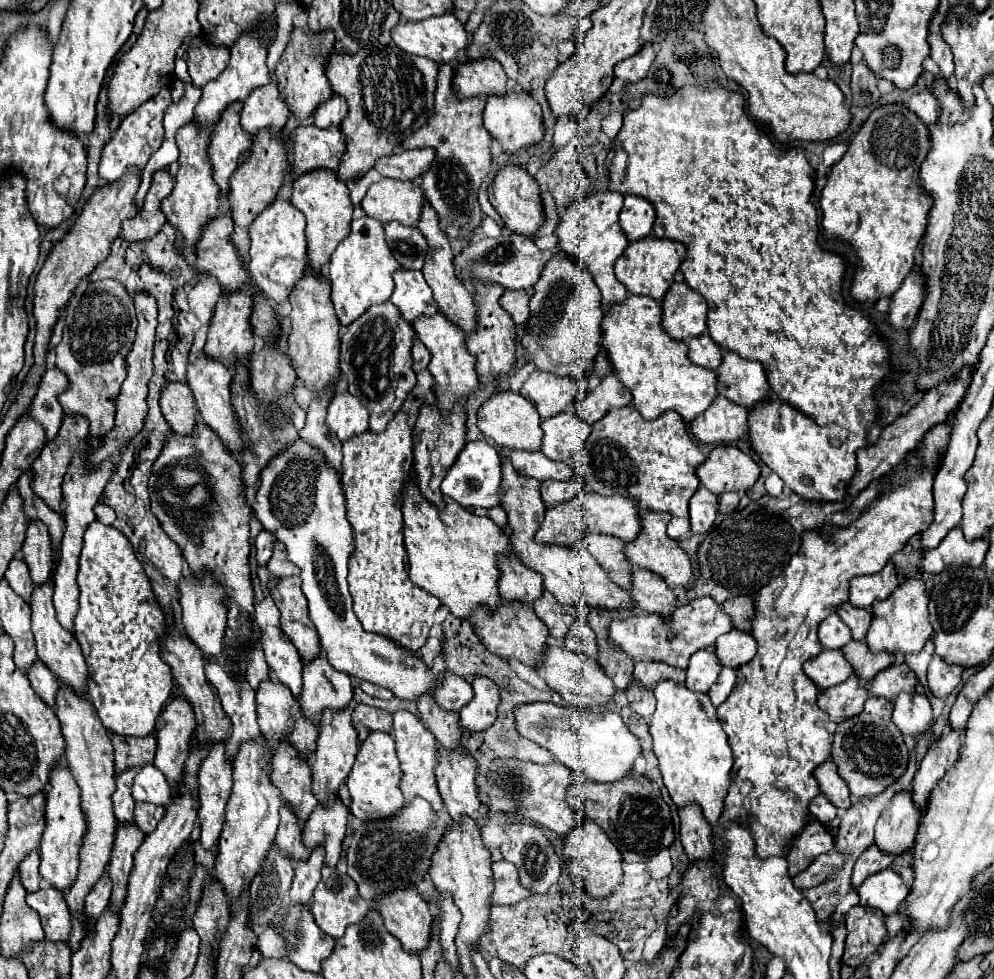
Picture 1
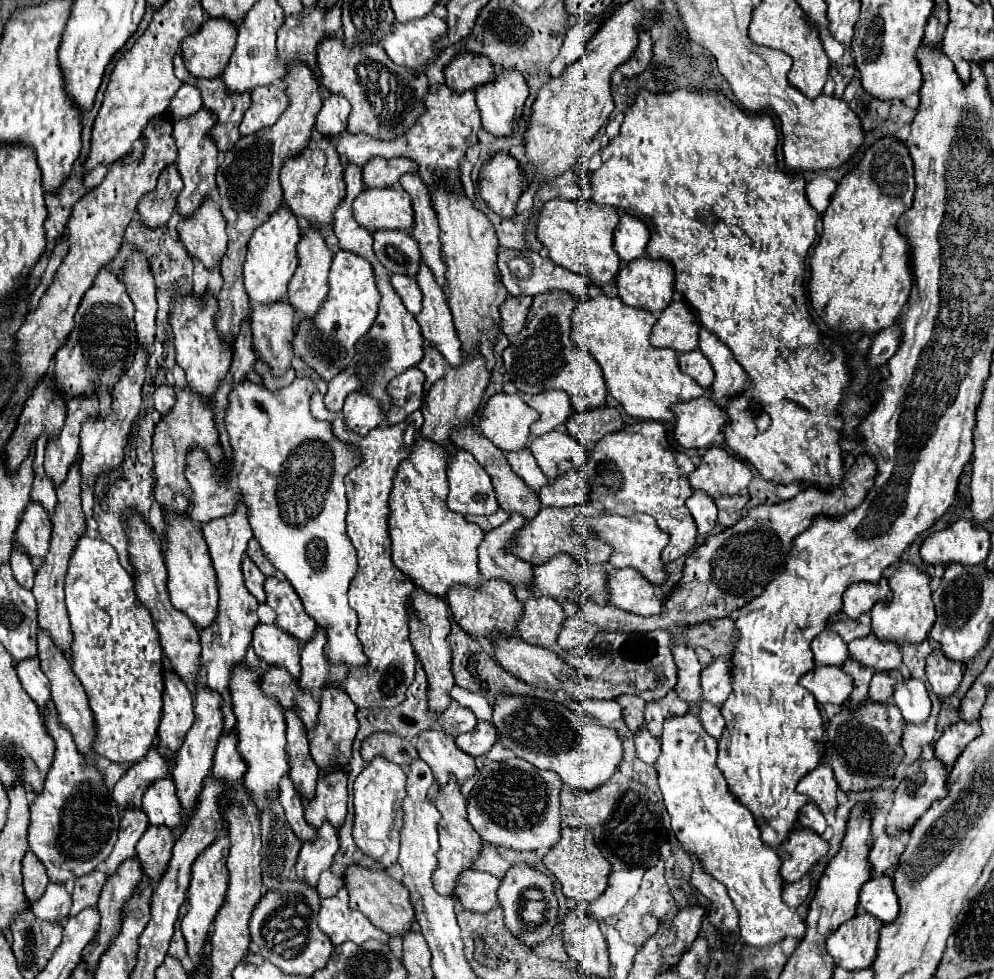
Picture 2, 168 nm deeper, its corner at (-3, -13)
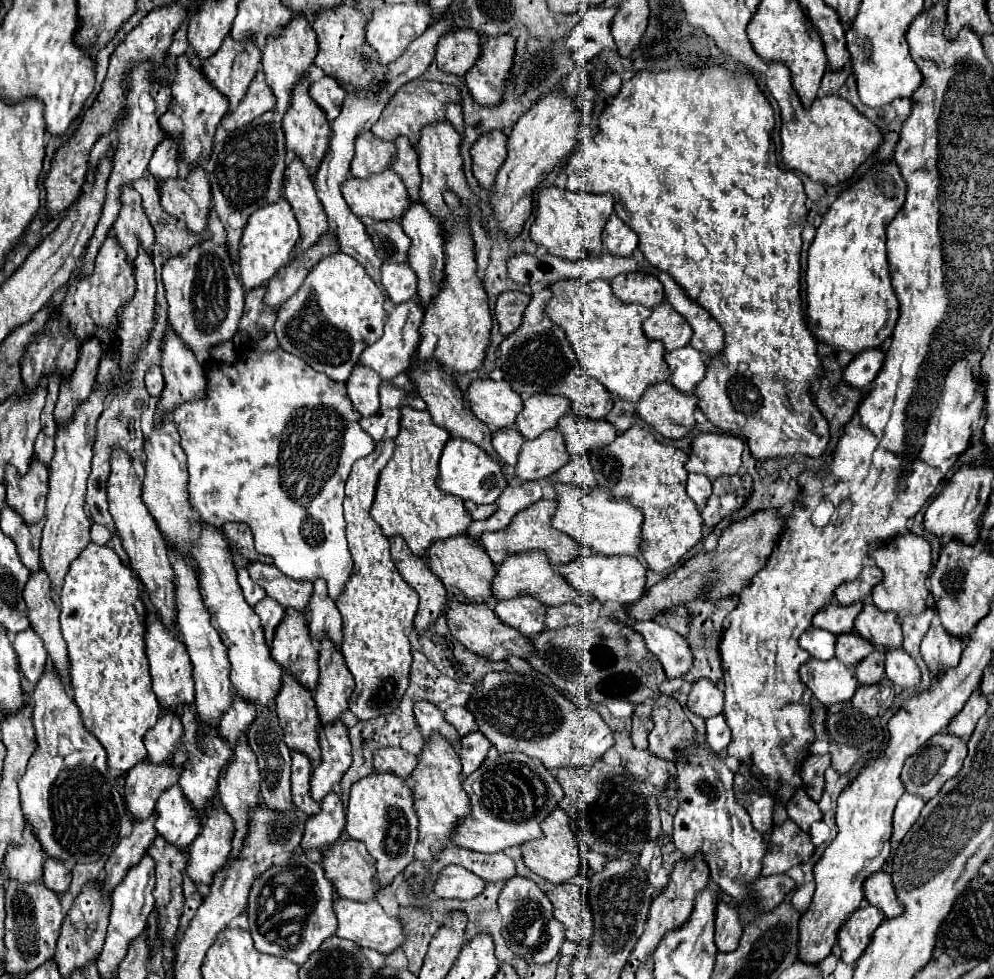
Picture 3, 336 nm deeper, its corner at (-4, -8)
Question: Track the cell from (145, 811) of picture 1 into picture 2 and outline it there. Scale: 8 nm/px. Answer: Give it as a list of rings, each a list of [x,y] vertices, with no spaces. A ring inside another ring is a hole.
[[[150,825],[142,835],[136,853],[144,867],[144,875],[152,883],[158,883],[158,879],[162,879],[162,875],[166,873],[174,841],[174,833],[168,827]]]

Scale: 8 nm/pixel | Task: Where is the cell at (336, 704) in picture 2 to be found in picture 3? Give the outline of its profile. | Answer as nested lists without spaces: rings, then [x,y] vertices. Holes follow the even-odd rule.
[[[323,638],[321,642],[319,670],[319,684],[313,694],[313,700],[321,726],[327,726],[341,720],[343,712],[349,710],[349,698],[355,690],[355,682],[343,662],[341,652],[335,650],[335,646],[327,642],[327,638]]]

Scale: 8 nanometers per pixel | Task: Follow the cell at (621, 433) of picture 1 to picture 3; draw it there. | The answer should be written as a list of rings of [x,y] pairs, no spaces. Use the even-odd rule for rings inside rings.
[[[637,424],[617,434],[611,444],[589,452],[589,462],[599,486],[607,488],[615,500],[625,498],[643,512],[643,558],[653,572],[665,572],[675,566],[701,540],[703,518],[685,492],[687,460],[687,452],[671,444],[661,444],[651,430]]]

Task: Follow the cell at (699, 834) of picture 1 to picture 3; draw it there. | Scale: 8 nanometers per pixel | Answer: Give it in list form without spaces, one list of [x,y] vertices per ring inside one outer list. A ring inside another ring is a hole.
[[[717,906],[715,910],[715,946],[719,952],[731,952],[735,950],[739,938],[741,938],[741,922],[739,922],[739,910],[735,906]]]

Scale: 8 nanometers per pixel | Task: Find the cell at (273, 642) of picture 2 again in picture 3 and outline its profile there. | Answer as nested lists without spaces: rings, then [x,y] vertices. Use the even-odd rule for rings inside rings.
[[[265,598],[263,602],[259,602],[253,610],[255,610],[255,614],[261,618],[261,626],[263,626],[263,630],[265,630],[265,640],[267,640],[267,644],[271,644],[277,626],[279,626],[279,624],[283,622],[283,618],[285,618],[285,610],[283,610],[277,602],[271,602],[271,598]]]

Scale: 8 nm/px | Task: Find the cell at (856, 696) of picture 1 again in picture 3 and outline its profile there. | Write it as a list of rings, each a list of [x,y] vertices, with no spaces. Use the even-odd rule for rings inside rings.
[[[855,630],[851,634],[839,634],[837,636],[837,648],[835,648],[835,658],[839,662],[843,662],[849,668],[855,668],[859,662],[863,662],[871,652],[875,652],[875,648],[859,638],[859,634],[855,634]]]

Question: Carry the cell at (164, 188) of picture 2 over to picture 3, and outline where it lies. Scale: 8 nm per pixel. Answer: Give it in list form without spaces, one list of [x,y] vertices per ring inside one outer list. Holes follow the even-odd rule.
[[[171,138],[163,140],[155,148],[153,158],[149,162],[149,172],[157,182],[165,182],[179,176],[177,166],[175,166],[175,142],[171,142]]]

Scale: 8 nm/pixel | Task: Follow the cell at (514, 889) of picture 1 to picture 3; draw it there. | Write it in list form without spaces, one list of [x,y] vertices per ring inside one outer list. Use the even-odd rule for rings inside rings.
[[[447,866],[441,870],[435,880],[435,896],[437,898],[461,898],[471,900],[485,890],[487,882],[477,874],[465,870],[463,866]]]

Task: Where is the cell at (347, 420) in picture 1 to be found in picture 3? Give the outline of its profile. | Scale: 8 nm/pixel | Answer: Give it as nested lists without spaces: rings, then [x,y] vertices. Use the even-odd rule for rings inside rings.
[[[359,364],[347,380],[347,396],[363,418],[379,412],[379,384],[381,378],[373,370],[367,370]]]

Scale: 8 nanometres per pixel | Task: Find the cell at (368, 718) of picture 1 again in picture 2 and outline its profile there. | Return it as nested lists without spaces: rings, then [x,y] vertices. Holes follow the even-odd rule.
[[[376,733],[376,735],[370,735],[366,743],[362,743],[362,759],[372,761],[374,757],[384,757],[402,767],[418,759],[418,751],[406,739],[400,739],[390,733]]]

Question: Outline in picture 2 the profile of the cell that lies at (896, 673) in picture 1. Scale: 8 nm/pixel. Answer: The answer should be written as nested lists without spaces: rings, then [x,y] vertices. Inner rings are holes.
[[[880,671],[874,675],[874,679],[870,681],[870,691],[868,691],[868,697],[874,699],[874,701],[888,701],[894,693],[894,683],[896,679],[888,675],[888,671]]]

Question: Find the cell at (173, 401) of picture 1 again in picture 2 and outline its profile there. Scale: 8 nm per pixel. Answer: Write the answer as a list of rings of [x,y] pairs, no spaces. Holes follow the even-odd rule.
[[[160,385],[160,387],[154,391],[154,409],[156,409],[160,415],[166,415],[166,413],[174,407],[174,401],[176,401],[174,387]]]

